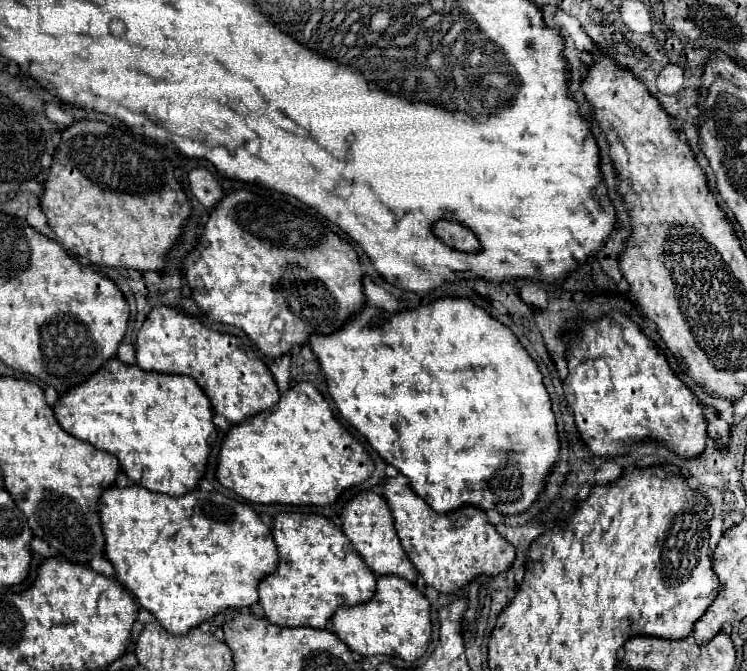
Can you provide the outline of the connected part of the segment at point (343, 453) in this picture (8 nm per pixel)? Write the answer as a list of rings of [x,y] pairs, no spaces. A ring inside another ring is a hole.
[[[311,381],[293,383],[281,393],[277,405],[251,415],[239,425],[231,425],[219,455],[217,455],[217,481],[233,489],[249,503],[291,503],[291,505],[329,505],[347,487],[363,483],[373,473],[373,463],[363,445],[333,417],[329,403],[315,389]]]

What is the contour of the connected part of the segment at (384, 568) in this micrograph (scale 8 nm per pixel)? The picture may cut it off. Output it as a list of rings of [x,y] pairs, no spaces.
[[[359,491],[359,495],[351,497],[343,509],[341,509],[341,529],[351,541],[351,545],[357,549],[357,553],[363,557],[363,561],[369,565],[369,569],[375,575],[397,575],[413,583],[417,579],[417,569],[409,561],[407,553],[403,551],[399,537],[393,527],[391,511],[385,503],[385,499],[373,491]]]

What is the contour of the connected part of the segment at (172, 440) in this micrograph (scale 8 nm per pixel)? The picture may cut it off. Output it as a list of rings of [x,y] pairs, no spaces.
[[[113,357],[113,361],[109,361],[107,365],[113,365],[113,373],[102,367],[99,373],[93,373],[87,381],[83,381],[83,385],[75,385],[75,389],[67,389],[67,393],[61,393],[53,407],[59,425],[69,435],[119,457],[121,469],[137,485],[145,485],[151,491],[175,497],[195,489],[197,481],[205,473],[211,445],[217,439],[217,429],[213,425],[213,409],[205,393],[187,375],[143,371],[137,365],[127,365],[119,361],[117,357]]]

